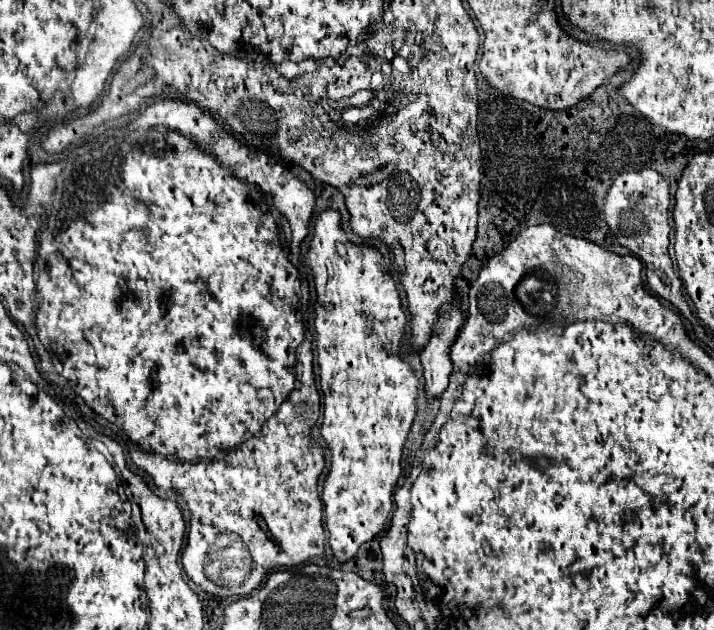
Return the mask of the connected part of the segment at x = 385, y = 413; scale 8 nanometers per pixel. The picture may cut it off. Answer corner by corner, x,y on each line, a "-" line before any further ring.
326,209
322,211
316,219
314,219
314,237
310,243
310,251
306,253
306,261
312,267
314,273
314,283
316,283
316,291
318,291
318,301
316,301
316,343
318,343
318,353
320,353
320,385
322,385
322,393
324,393
324,423
322,423
322,439
330,449
332,455
332,469
326,477
324,483
324,491
322,491
322,501
324,501
324,509
326,509
326,527
330,531
330,539
332,539
332,551
336,555
338,561
348,561
356,555
358,547
364,545
366,541
372,541
374,537
384,535
386,531
386,521
390,517
392,511
392,491
396,487
396,481
402,473
400,467
400,457
402,457
402,445
410,433
414,415
416,415
416,393
418,393
418,379
412,371
412,367
402,359
404,351
402,351
402,335
404,335
404,325
406,325
406,315
400,307
400,297
396,291
396,285
392,281
392,275
388,273
388,263
386,259
374,251
374,249
366,249
366,247
358,247
354,243
348,241
346,233
340,227
340,213

